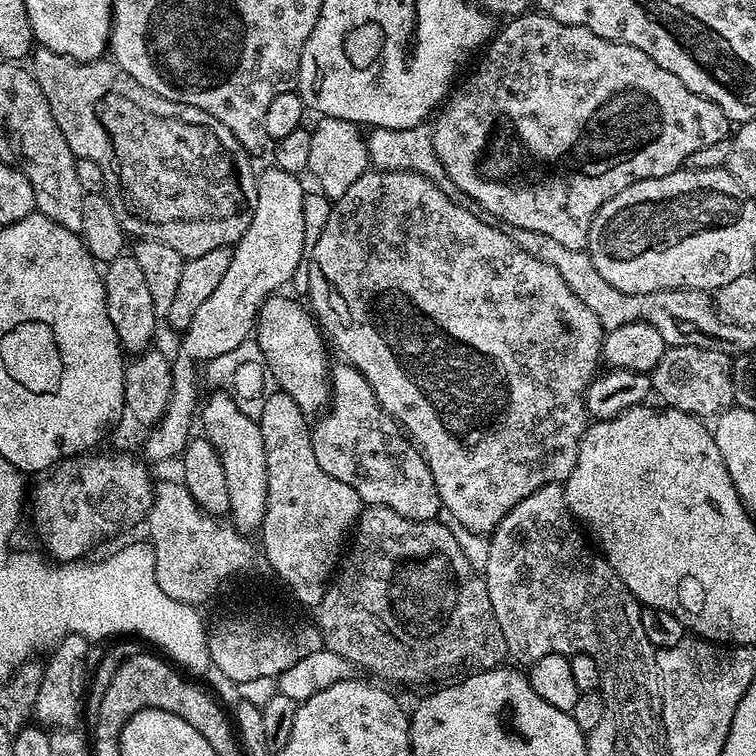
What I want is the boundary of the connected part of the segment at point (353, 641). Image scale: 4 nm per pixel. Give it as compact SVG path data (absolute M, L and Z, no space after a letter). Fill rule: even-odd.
M380 504L361 511L350 547L314 615L324 647L342 654L357 669L365 668L384 680L397 680L400 684L424 680L463 660L473 660L481 669L490 668L499 665L500 655L503 657L506 652L502 630L494 618L494 606L490 606L490 590L486 590L483 575L462 554L454 534L439 519L402 518L402 514Z

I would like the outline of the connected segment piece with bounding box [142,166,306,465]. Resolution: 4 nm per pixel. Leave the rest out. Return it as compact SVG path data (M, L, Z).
M269 166L265 172L261 171L256 178L256 189L258 190L258 202L254 206L254 218L250 226L246 226L246 234L232 248L230 266L218 282L218 290L210 293L210 298L194 310L194 318L190 318L190 326L183 329L180 340L180 349L176 352L176 360L171 361L172 366L172 389L170 390L170 402L165 412L157 423L147 429L143 437L144 452L142 456L145 461L153 465L160 464L163 460L175 461L188 445L192 432L192 420L198 416L198 400L196 404L196 364L207 365L208 361L218 358L218 354L227 354L234 350L234 346L242 346L253 335L258 323L260 306L269 296L279 293L284 283L291 281L301 271L302 261L306 256L304 245L304 224L303 224L303 200L306 195L305 189L300 189L299 175L287 172L275 166Z

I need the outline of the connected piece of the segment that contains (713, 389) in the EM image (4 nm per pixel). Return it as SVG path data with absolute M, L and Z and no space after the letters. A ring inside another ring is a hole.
M698 344L665 347L658 366L652 368L650 375L653 393L660 395L667 407L697 418L715 418L725 408L733 407L732 360L726 353L708 347Z

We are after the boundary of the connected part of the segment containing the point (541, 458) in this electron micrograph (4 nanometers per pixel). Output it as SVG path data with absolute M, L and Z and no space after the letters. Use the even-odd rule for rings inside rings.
M369 170L364 172L341 197L334 200L325 229L322 230L322 234L318 237L318 242L314 242L314 246L310 250L310 259L306 264L306 294L312 299L310 311L316 323L320 325L327 343L333 349L336 347L344 355L341 357L347 363L353 364L363 374L366 382L370 382L370 386L374 390L380 405L396 419L396 423L404 429L412 443L424 453L424 460L430 466L430 474L434 474L434 482L440 495L443 511L454 514L454 518L458 518L462 522L462 526L466 526L466 530L474 530L481 534L491 534L500 525L502 518L506 518L506 514L513 510L514 506L522 502L524 498L529 498L536 490L547 484L559 484L567 481L568 475L574 470L580 443L590 423L584 396L588 393L590 382L597 373L598 367L596 368L596 363L599 365L602 360L600 348L604 344L605 330L598 322L598 318L594 318L594 313L582 303L582 298L578 298L578 294L574 294L574 290L570 290L570 286L566 286L566 281L562 279L562 274L558 274L558 270L554 270L554 266L550 266L550 262L542 262L538 258L534 258L534 254L526 254L526 250L522 250L522 246L518 246L518 242L514 242L504 233L503 227L496 226L497 228L491 228L486 221L479 220L471 212L471 210L473 211L471 207L468 207L469 209L463 208L458 201L459 199L442 194L442 190L438 190L438 186L434 182L430 182L430 178L426 178L417 172L407 172L406 170L390 170L389 172Z

